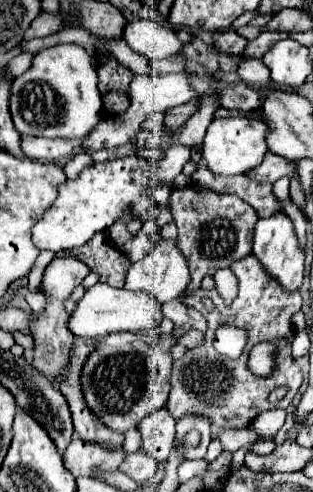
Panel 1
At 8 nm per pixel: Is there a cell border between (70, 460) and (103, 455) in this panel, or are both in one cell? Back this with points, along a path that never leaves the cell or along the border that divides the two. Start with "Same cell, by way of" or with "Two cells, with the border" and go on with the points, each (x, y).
Same cell, by way of (86, 461)

